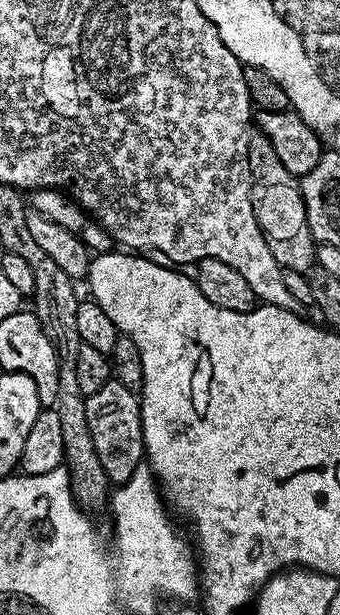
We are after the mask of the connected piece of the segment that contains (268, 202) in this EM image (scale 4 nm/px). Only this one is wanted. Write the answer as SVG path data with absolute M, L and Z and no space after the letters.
M260 132L250 133L249 136L249 172L253 180L255 220L267 240L267 248L271 248L271 256L275 256L282 271L308 275L317 260L318 243L309 227L298 175L283 168L275 148L271 148L271 140Z

